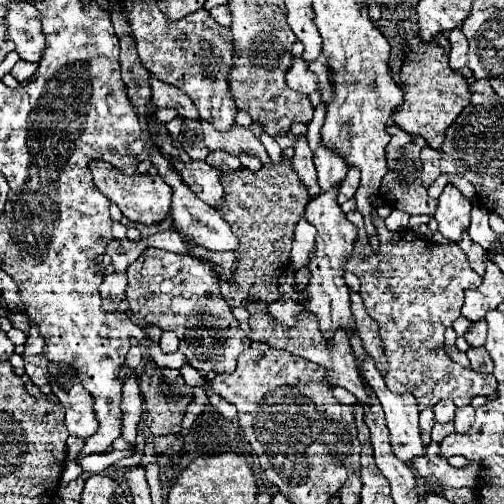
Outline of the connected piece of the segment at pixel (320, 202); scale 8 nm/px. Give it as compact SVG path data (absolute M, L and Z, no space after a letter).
M332 187L326 193L318 193L314 195L314 199L308 201L306 205L306 221L310 225L314 225L318 229L316 235L316 245L314 251L310 255L310 283L306 287L307 293L300 291L296 286L296 291L300 293L300 303L304 309L312 311L318 317L320 323L320 331L326 335L326 339L330 339L330 335L334 335L332 331L336 331L338 327L342 329L354 329L354 319L350 315L350 297L348 297L348 287L344 283L344 267L342 263L346 261L346 255L350 255L354 239L356 239L356 227L346 219L344 211L340 209L340 205L336 203L336 195L338 195L338 187Z

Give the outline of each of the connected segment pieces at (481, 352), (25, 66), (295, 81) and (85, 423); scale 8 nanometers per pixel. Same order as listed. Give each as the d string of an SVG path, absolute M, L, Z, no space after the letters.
M470 347L466 351L466 355L468 355L474 371L492 373L492 359L490 359L490 355L488 355L488 351L484 347Z
M18 61L14 67L12 67L12 77L18 81L18 83L22 83L22 81L26 81L26 79L30 79L32 75L34 75L34 71L36 71L36 63L28 63L28 61Z
M296 57L294 63L290 65L290 71L286 71L286 83L292 89L306 93L306 95L310 95L314 91L314 75L310 75L306 71L306 63L300 57Z
M52 363L50 365L52 393L66 409L66 429L70 435L88 439L98 431L98 421L92 411L92 397L82 387L78 373L72 367Z

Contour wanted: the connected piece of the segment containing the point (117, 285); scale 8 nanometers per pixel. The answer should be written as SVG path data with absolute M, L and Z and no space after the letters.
M106 273L104 281L100 285L100 295L102 295L102 309L104 311L128 311L128 299L126 299L126 273Z

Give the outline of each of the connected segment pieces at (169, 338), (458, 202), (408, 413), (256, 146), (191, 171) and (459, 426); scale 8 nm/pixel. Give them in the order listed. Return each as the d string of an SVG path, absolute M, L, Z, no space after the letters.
M162 333L160 337L160 347L164 353L170 353L170 351L176 351L178 349L178 337L174 333Z
M452 183L444 187L438 207L434 213L438 221L438 231L450 241L460 241L462 231L470 225L470 201Z
M364 355L364 357L358 357L356 359L356 365L362 373L362 377L366 379L366 383L370 385L370 389L374 391L374 395L378 397L380 405L384 407L384 415L386 415L386 427L390 431L390 445L392 445L392 451L394 455L404 461L404 463L410 463L414 457L422 455L424 453L424 445L420 441L420 429L418 429L418 405L416 405L416 399L414 395L410 393L404 393L404 395L398 395L398 393L392 393L388 391L386 383L384 383L384 377L380 375L380 371L376 369L374 365L374 359L370 355Z
M198 119L198 121L200 121L202 131L204 131L204 143L210 151L224 149L224 151L230 151L234 155L240 155L242 151L248 151L250 155L260 157L262 163L270 163L270 157L268 157L264 145L260 143L260 139L256 139L252 135L250 129L234 123L228 131L216 131L210 121L204 121L204 119Z
M170 159L174 163L174 169L180 173L182 181L210 207L218 207L222 203L224 191L222 185L218 183L220 169L208 165L206 161L180 161L180 159Z
M472 405L456 409L456 419L454 419L456 433L468 433L472 423L474 423L474 407Z

